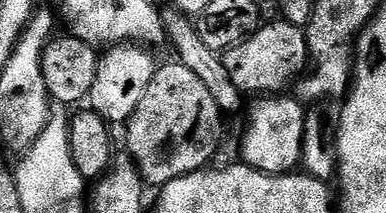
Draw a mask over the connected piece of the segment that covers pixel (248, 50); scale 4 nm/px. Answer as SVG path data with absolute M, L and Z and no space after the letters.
M282 20L263 22L244 42L222 51L221 57L225 72L229 74L229 80L237 84L240 94L279 96L286 91L283 89L287 85L288 89L306 71L309 65L307 35L304 27L295 26L292 22Z

